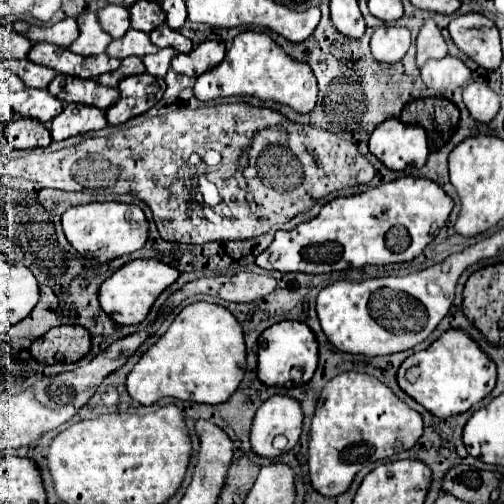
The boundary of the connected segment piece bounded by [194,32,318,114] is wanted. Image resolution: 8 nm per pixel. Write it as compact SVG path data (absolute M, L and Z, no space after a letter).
M242 32L234 38L226 58L216 68L196 78L194 96L202 102L222 96L254 96L290 106L298 114L308 114L316 106L318 86L312 68L304 62L292 60L268 34Z

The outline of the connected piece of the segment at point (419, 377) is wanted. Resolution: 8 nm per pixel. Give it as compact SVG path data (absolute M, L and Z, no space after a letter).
M448 330L430 348L414 352L398 368L400 388L438 418L450 418L484 400L496 384L494 362L462 330Z

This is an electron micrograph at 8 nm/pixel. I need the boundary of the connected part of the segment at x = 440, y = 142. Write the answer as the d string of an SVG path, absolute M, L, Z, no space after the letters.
M422 98L404 106L400 122L426 130L430 150L440 150L458 126L458 108L444 98Z

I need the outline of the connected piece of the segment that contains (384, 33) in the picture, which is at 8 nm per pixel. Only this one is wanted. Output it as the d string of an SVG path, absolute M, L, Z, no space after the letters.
M382 24L370 40L370 50L372 56L378 62L386 64L396 64L404 58L404 54L410 48L410 32L404 26L396 24Z

